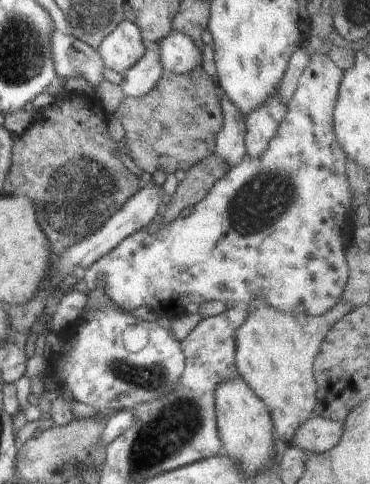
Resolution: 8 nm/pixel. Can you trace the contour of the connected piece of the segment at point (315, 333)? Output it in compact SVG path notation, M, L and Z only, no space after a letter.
M343 297L332 309L319 316L277 310L266 300L258 298L245 306L247 316L235 333L238 372L268 406L276 439L289 445L294 441L297 429L313 416L317 404L313 361L320 351L320 344L332 326L352 307Z

